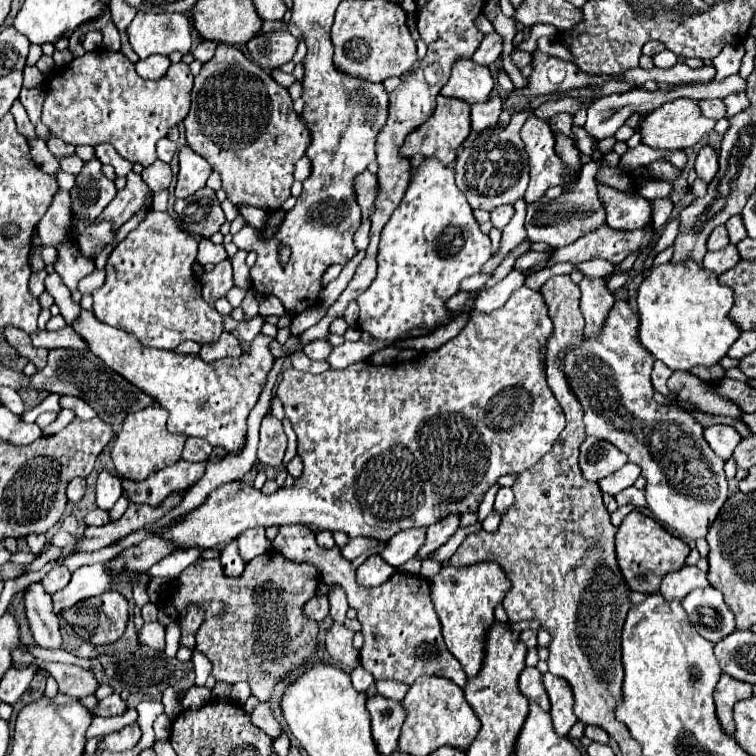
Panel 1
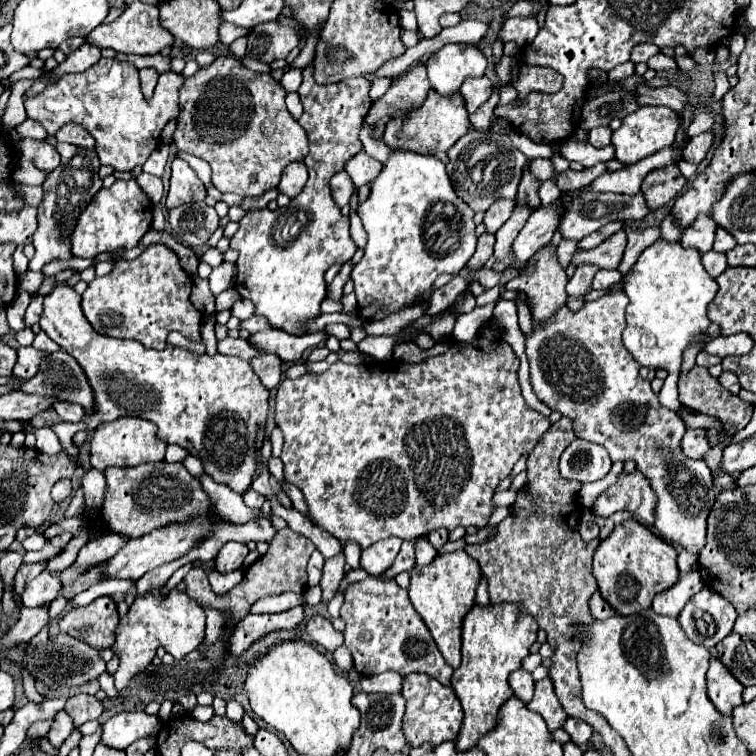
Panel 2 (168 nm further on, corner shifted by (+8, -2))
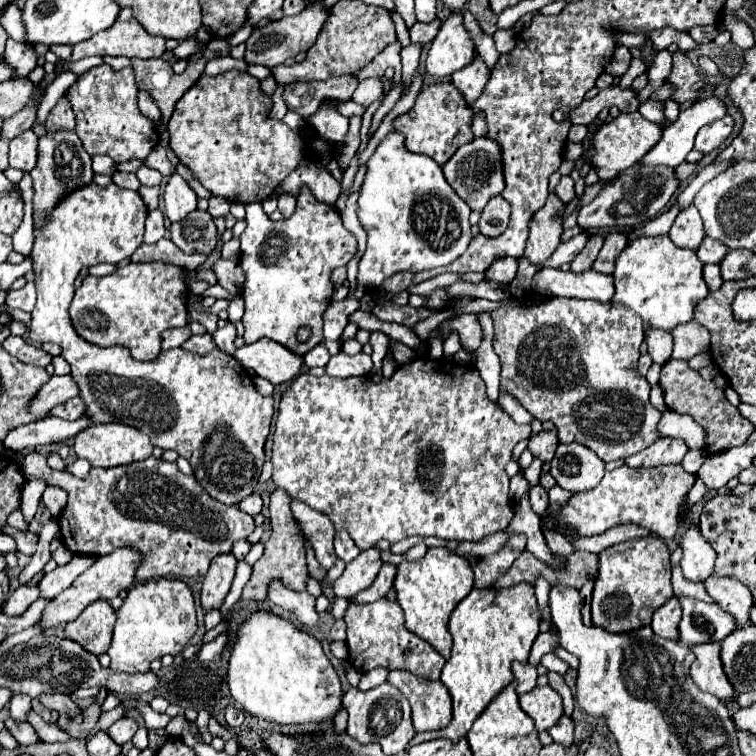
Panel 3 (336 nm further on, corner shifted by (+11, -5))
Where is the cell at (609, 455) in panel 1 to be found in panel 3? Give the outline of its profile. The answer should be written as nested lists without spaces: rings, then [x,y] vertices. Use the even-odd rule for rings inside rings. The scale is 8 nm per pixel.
[[[558,444],[550,464],[550,476],[568,492],[586,492],[598,486],[604,476],[600,458],[580,444]]]

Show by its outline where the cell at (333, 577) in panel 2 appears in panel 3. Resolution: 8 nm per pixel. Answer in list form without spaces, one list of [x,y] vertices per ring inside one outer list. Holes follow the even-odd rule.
[[[292,500],[292,514],[302,528],[304,538],[310,542],[316,560],[322,564],[322,568],[330,568],[336,560],[332,546],[336,530],[330,518],[326,514],[318,514],[316,510],[308,508],[304,502],[296,502],[296,500]]]

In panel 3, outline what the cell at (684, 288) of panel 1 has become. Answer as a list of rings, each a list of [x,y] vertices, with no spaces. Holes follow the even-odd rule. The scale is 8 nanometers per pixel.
[[[668,234],[662,236],[640,236],[626,244],[626,248],[616,258],[614,268],[614,296],[612,302],[622,302],[624,306],[636,310],[636,314],[644,320],[644,326],[674,330],[682,322],[690,322],[694,316],[694,306],[708,294],[708,286],[702,278],[702,262],[698,260],[694,250],[676,248]]]

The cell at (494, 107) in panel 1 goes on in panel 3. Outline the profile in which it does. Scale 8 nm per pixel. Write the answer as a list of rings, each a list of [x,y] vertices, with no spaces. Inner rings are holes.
[[[476,54],[470,66],[464,66],[456,74],[452,74],[452,84],[464,94],[466,102],[472,102],[472,98],[478,98],[482,94],[488,78],[490,70],[486,62],[480,58],[480,54]]]

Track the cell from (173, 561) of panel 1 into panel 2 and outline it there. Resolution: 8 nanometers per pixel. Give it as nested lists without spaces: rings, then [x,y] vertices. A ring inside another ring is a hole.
[[[115,577],[115,579],[107,579],[107,581],[103,581],[103,583],[91,585],[87,591],[75,595],[75,597],[73,597],[73,607],[91,603],[95,597],[101,597],[101,595],[129,593],[133,587],[135,587],[135,581],[133,581],[133,579],[117,579],[117,577]]]

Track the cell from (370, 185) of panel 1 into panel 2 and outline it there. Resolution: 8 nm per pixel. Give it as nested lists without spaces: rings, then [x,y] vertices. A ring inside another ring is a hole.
[[[341,171],[339,175],[335,175],[331,179],[331,195],[333,195],[335,203],[341,205],[341,207],[349,205],[351,195],[353,195],[353,189],[355,189],[355,185],[353,185],[351,177],[345,171]]]

